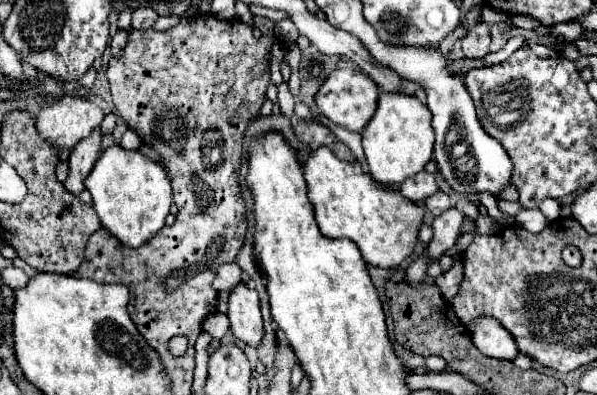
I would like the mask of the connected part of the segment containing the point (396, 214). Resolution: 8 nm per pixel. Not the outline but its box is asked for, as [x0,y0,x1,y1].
[303,147,425,269]

